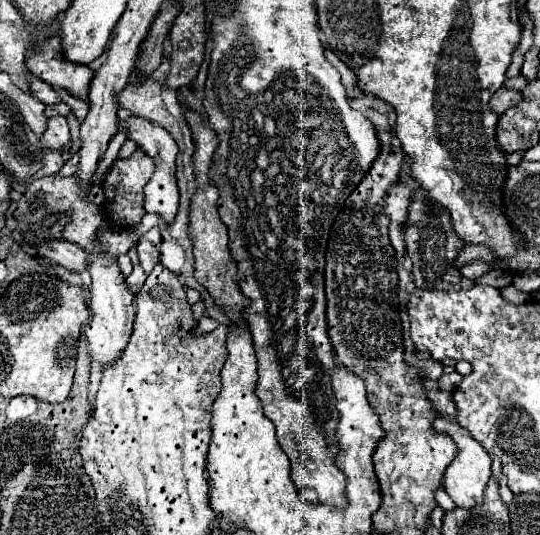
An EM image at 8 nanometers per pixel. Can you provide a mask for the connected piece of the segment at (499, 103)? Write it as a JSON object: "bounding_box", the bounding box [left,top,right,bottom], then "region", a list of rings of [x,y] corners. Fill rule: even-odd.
{"bounding_box":[491,88,521,114],"region":[[[499,88],[499,90],[495,92],[495,96],[491,96],[491,112],[503,114],[505,110],[513,108],[519,100],[521,100],[521,92],[519,92],[519,90]]]}

